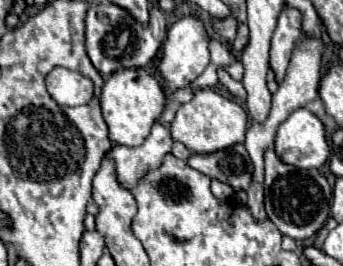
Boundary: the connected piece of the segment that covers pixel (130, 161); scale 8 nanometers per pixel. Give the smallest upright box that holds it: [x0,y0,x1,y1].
[110,124,172,188]

